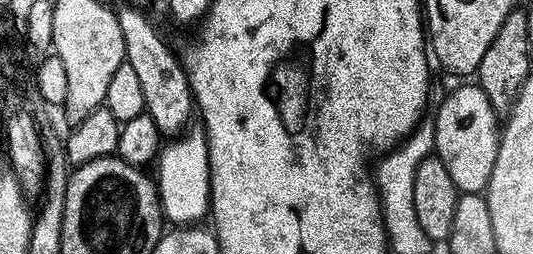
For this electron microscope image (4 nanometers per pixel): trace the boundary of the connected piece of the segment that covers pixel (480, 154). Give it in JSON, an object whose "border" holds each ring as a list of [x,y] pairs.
{"border":[[[460,83],[453,93],[444,97],[444,102],[436,109],[436,149],[435,156],[446,167],[450,179],[460,193],[483,194],[488,188],[488,180],[496,162],[492,149],[492,137],[498,132],[498,113],[475,83]]]}

